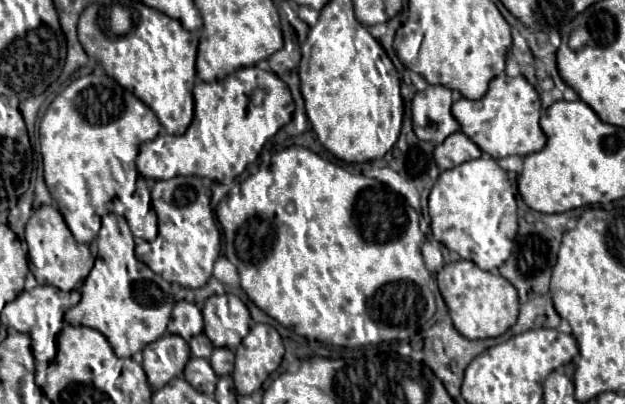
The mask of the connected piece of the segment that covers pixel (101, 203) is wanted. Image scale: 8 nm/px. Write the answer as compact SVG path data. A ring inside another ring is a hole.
M93 71L91 75L75 79L53 99L39 125L45 183L53 199L59 203L59 211L63 213L71 233L75 233L79 243L91 243L97 237L102 217L108 213L124 216L135 238L152 241L157 237L158 219L151 205L147 183L142 183L141 195L136 192L139 175L135 160L139 145L155 139L159 131L161 123L155 113L103 71Z

